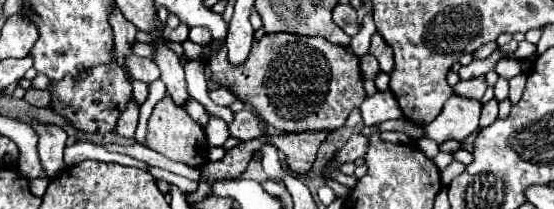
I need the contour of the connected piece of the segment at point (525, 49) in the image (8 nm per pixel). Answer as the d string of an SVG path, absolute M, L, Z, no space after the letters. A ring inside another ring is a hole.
M526 40L519 42L515 53L509 55L509 58L525 58L534 54L537 50L536 45L527 42Z

